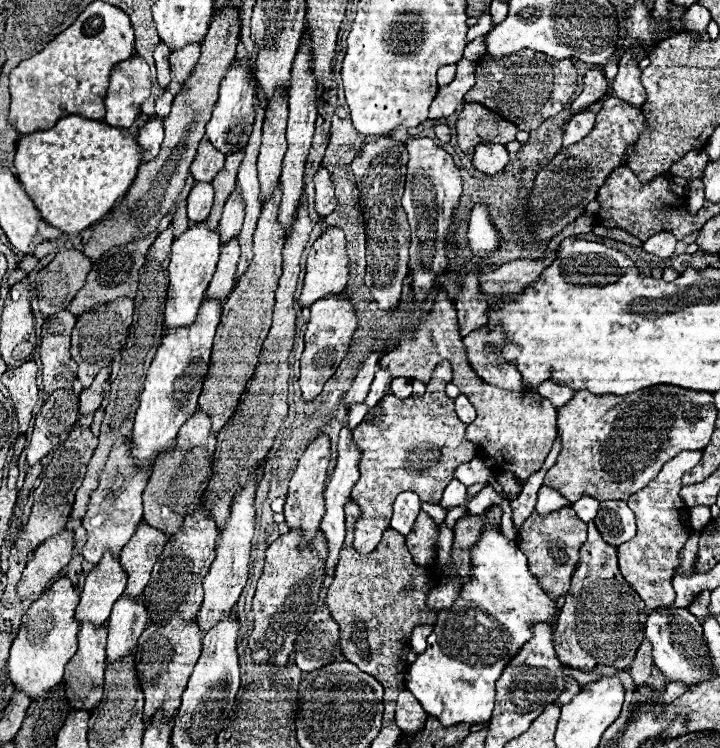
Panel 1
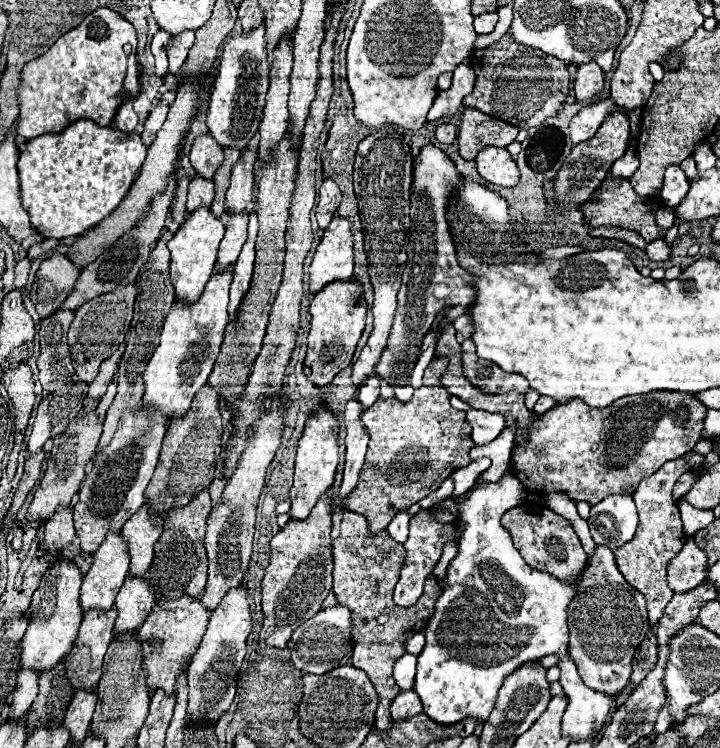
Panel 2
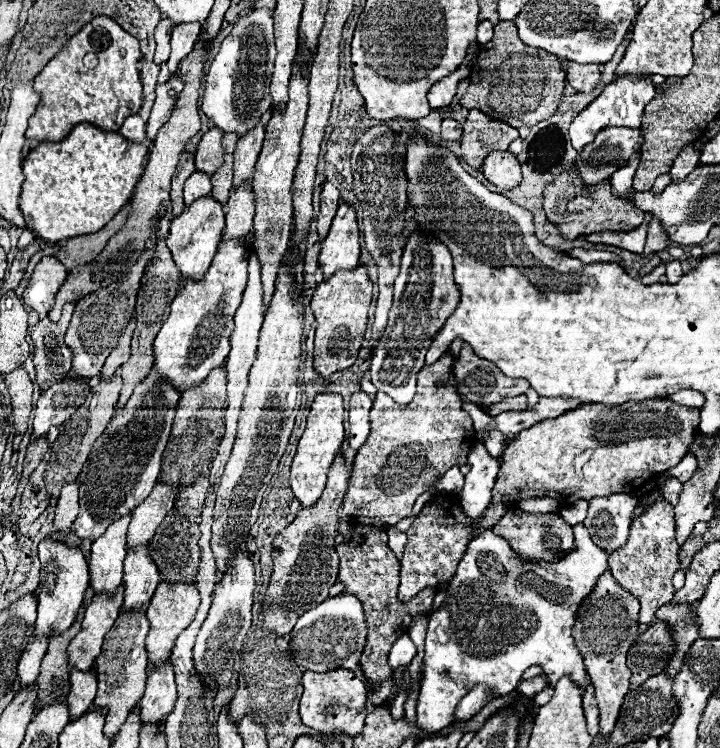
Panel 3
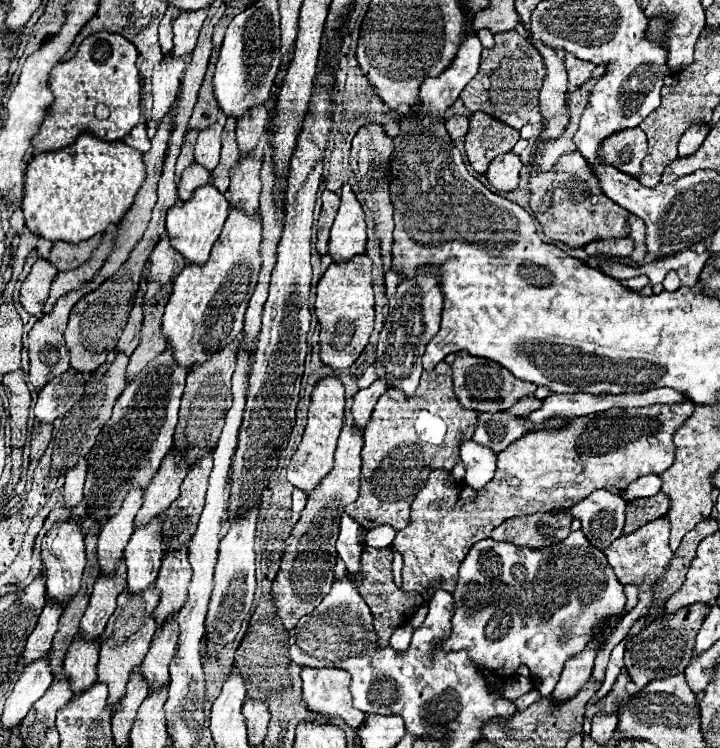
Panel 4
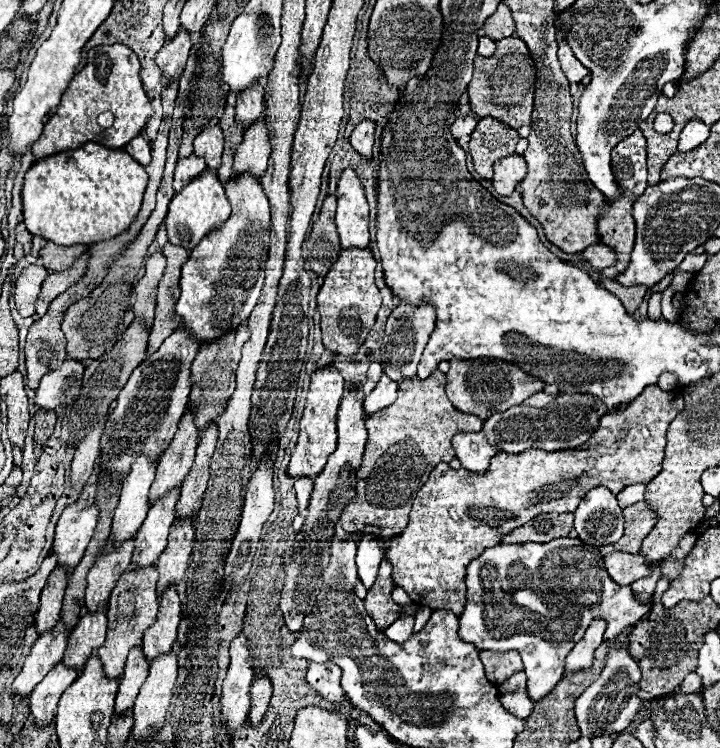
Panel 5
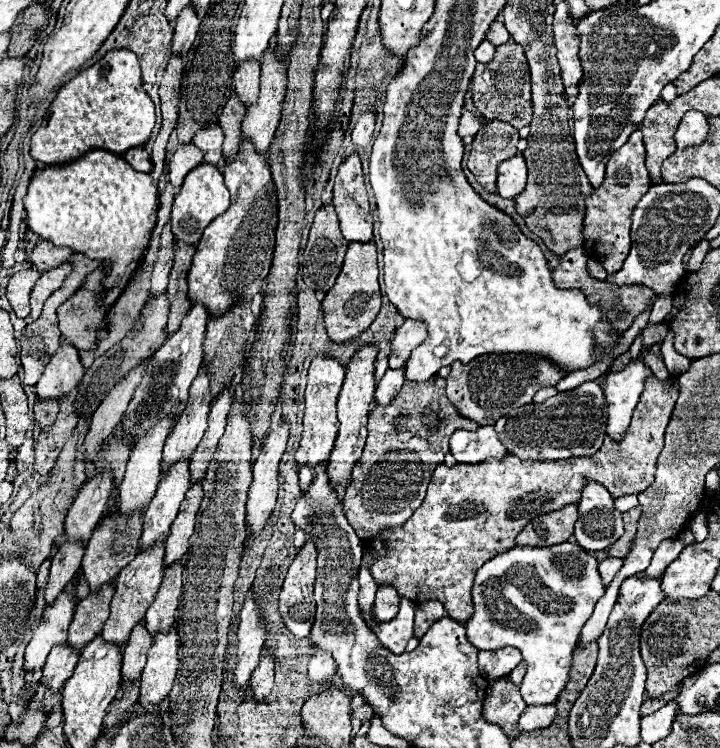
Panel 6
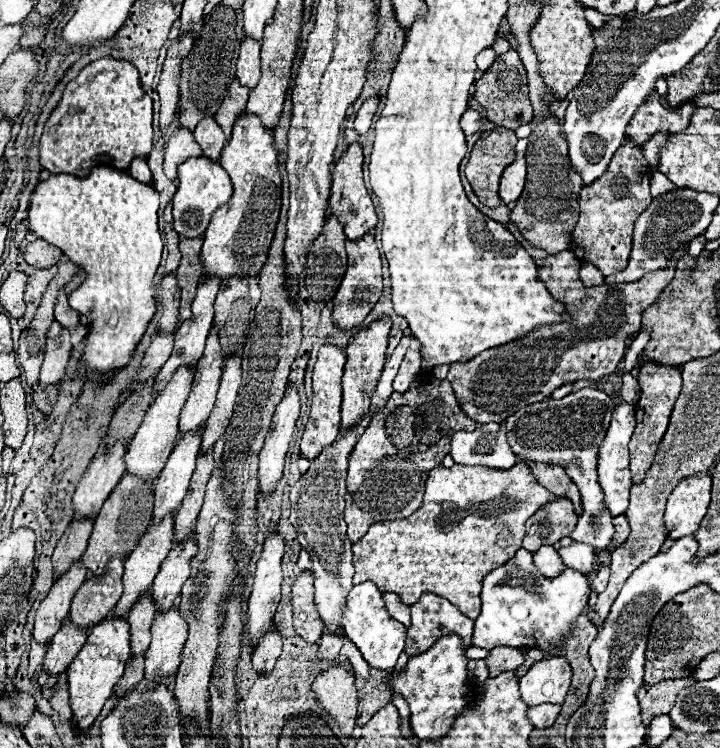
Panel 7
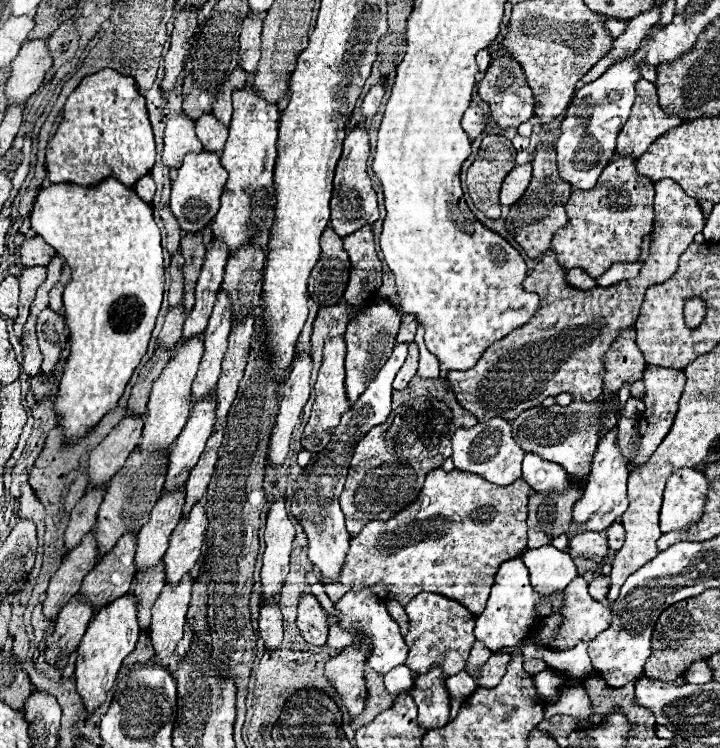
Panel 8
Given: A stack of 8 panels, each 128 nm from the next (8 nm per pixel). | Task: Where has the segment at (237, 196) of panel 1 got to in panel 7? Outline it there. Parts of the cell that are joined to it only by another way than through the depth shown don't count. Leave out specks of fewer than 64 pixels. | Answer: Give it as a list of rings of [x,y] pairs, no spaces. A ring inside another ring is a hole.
[[[244,38],[236,64],[236,76],[242,86],[254,88],[260,80],[260,42]]]

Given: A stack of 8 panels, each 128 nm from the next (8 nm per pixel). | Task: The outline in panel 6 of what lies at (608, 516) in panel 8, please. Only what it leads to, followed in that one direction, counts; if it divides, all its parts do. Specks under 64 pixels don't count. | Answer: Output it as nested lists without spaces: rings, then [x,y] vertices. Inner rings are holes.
[[[638,358],[630,362],[622,372],[600,378],[608,402],[608,436],[612,440],[622,440],[628,432],[632,412],[638,404],[638,398],[644,388],[644,380],[650,376],[650,368]],[[637,494],[624,495],[616,498],[616,500],[614,500],[614,506],[616,506],[616,510],[620,510],[620,512],[628,512],[630,508],[636,508],[636,506],[638,506]]]

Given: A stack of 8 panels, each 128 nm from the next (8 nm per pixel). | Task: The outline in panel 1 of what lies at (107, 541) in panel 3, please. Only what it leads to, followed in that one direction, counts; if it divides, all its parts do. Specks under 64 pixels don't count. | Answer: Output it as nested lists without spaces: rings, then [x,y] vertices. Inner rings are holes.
[[[106,552],[100,564],[86,576],[86,584],[80,594],[80,604],[76,608],[76,620],[92,622],[96,626],[104,624],[110,618],[110,610],[114,602],[126,590],[126,572],[120,566],[118,556]]]

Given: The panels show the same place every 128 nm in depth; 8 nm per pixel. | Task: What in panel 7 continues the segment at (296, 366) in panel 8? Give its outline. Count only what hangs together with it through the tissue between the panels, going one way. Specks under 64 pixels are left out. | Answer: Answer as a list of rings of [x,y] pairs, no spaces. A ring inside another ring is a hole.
[[[290,386],[284,394],[284,400],[280,400],[272,426],[266,438],[266,444],[260,452],[260,492],[268,494],[276,488],[278,480],[282,478],[284,458],[292,440],[292,432],[296,426],[296,420],[300,416],[300,396],[294,386]]]

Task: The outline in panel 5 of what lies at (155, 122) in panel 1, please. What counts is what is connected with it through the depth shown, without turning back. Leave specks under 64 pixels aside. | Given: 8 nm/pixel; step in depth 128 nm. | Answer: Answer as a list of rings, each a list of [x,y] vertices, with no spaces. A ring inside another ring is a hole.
[[[180,28],[180,32],[170,40],[170,44],[164,44],[164,48],[156,56],[156,64],[162,68],[164,80],[178,80],[180,78],[180,74],[186,66],[190,48],[192,48],[190,32],[184,28]]]

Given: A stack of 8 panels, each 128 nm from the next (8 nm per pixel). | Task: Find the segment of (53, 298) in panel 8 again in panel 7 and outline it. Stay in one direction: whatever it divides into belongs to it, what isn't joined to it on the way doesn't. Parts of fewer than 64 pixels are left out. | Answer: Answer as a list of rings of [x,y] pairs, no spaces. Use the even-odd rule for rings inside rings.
[[[78,272],[78,274],[58,292],[58,300],[56,300],[56,306],[54,306],[54,318],[56,318],[62,326],[66,326],[66,328],[72,328],[72,326],[78,326],[78,324],[80,324],[80,314],[68,306],[68,294],[70,294],[72,290],[76,290],[82,280],[84,280],[84,274]]]

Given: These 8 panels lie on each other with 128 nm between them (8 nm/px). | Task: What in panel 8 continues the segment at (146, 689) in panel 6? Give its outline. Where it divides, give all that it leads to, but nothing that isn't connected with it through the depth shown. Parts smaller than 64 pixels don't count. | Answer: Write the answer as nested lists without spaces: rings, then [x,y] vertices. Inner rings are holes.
[[[182,576],[178,586],[164,586],[160,598],[152,608],[150,636],[156,650],[156,660],[170,656],[184,634],[186,610],[190,604],[194,576]]]

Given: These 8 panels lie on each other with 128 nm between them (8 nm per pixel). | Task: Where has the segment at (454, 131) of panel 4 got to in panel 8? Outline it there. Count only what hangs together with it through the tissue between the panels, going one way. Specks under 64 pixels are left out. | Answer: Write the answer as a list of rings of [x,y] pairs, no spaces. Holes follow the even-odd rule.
[[[480,106],[468,108],[468,110],[464,112],[464,118],[462,118],[462,128],[464,128],[464,132],[466,132],[472,140],[478,138],[478,136],[484,132],[484,128],[486,128],[486,114],[484,114],[484,110],[482,110]]]

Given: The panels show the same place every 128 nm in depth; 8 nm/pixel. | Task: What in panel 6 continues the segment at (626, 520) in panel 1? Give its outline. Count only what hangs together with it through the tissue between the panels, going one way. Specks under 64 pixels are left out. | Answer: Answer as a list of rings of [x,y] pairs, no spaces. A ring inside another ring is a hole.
[[[588,480],[578,502],[576,542],[588,552],[600,552],[610,548],[622,534],[622,516],[614,508],[612,494],[602,484]]]

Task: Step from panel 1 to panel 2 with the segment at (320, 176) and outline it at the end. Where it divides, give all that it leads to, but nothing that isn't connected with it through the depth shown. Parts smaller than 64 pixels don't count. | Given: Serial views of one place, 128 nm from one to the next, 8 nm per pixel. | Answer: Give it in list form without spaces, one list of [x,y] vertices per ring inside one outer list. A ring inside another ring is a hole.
[[[326,178],[318,190],[318,204],[316,204],[316,220],[318,220],[320,230],[328,228],[336,208],[340,206],[340,200],[342,200],[342,194],[338,186],[334,184],[334,180]]]

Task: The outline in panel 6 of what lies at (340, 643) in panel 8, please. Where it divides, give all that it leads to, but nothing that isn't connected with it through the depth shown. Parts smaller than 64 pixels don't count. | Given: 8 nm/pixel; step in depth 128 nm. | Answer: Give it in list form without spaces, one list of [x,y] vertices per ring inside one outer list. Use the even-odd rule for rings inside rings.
[[[316,650],[314,656],[310,658],[308,662],[308,676],[318,684],[318,686],[326,686],[332,676],[336,672],[336,666],[334,666],[334,660],[330,656],[330,652],[324,652],[324,650]]]

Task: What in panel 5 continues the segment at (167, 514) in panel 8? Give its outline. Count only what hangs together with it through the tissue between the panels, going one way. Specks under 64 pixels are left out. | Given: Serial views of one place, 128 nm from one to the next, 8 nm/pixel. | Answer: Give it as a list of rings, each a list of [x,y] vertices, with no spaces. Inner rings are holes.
[[[130,568],[120,576],[116,582],[110,602],[108,602],[108,634],[104,640],[104,646],[98,648],[98,656],[104,664],[104,672],[110,678],[118,678],[124,672],[124,662],[130,652],[130,648],[136,648],[142,644],[144,630],[156,622],[158,614],[158,592],[156,592],[158,572],[154,568]]]

